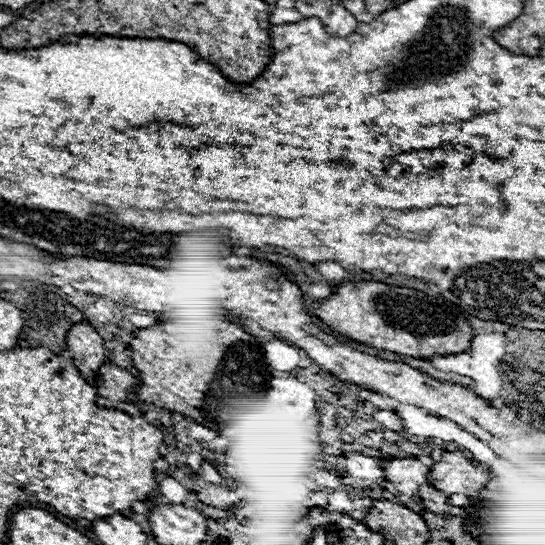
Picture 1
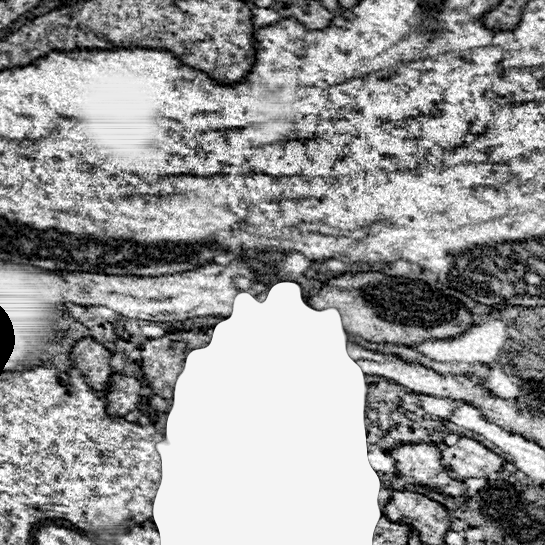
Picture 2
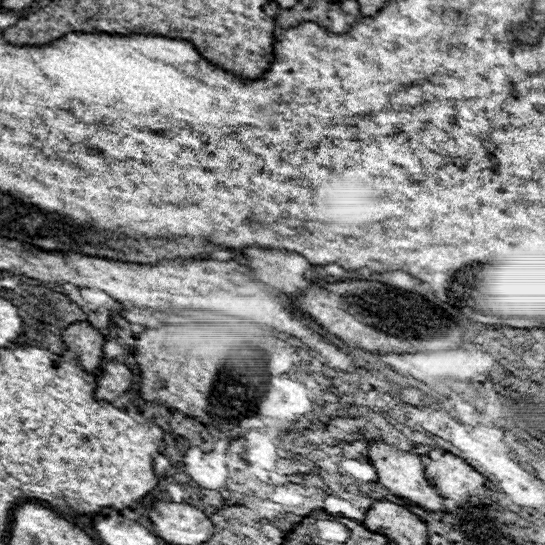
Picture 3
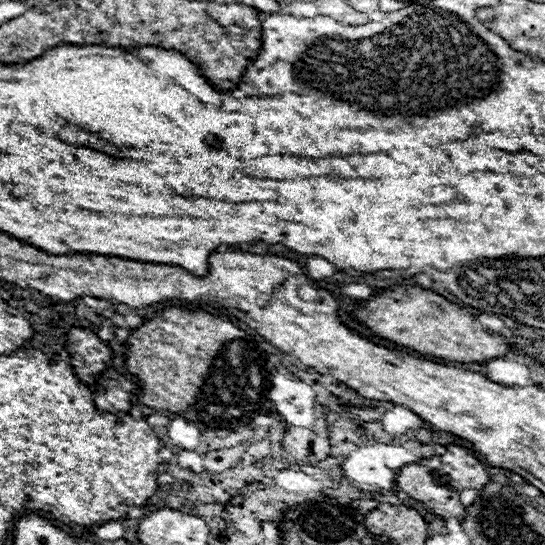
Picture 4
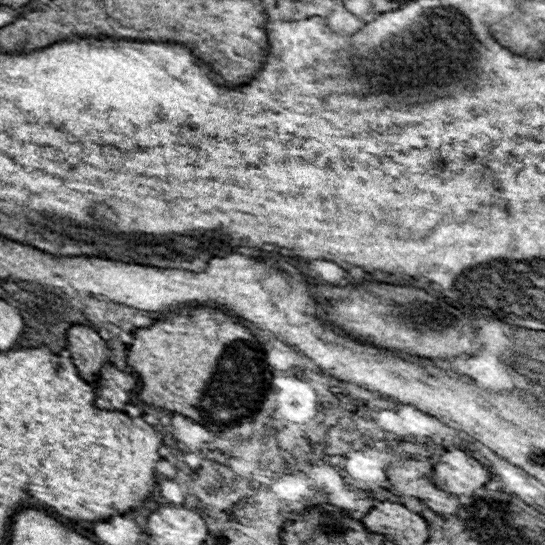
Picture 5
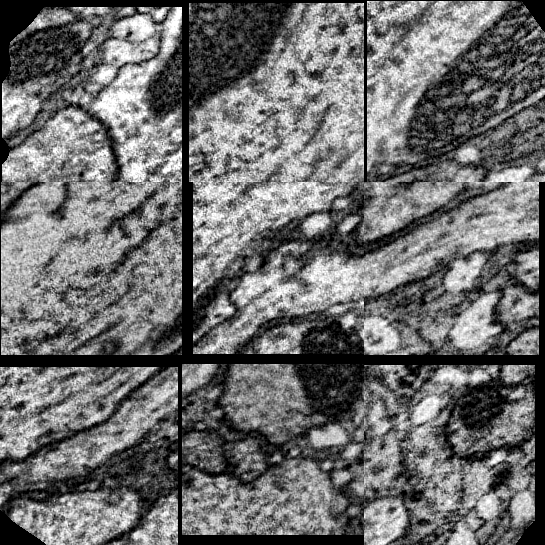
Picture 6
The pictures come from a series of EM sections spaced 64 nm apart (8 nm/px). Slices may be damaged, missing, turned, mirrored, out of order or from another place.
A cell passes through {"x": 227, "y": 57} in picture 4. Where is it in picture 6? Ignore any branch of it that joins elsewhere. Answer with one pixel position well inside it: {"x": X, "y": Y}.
{"x": 73, "y": 148}

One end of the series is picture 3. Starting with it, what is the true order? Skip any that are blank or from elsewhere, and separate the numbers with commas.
3, 2, 1, 5, 6, 4

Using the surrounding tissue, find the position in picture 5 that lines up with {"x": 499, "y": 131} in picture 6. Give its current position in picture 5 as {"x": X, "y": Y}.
{"x": 530, "y": 335}

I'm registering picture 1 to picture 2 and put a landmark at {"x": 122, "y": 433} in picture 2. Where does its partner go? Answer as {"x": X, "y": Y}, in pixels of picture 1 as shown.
{"x": 109, "y": 420}

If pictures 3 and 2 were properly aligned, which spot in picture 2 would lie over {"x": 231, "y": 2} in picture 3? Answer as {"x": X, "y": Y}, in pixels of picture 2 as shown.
{"x": 208, "y": 6}

